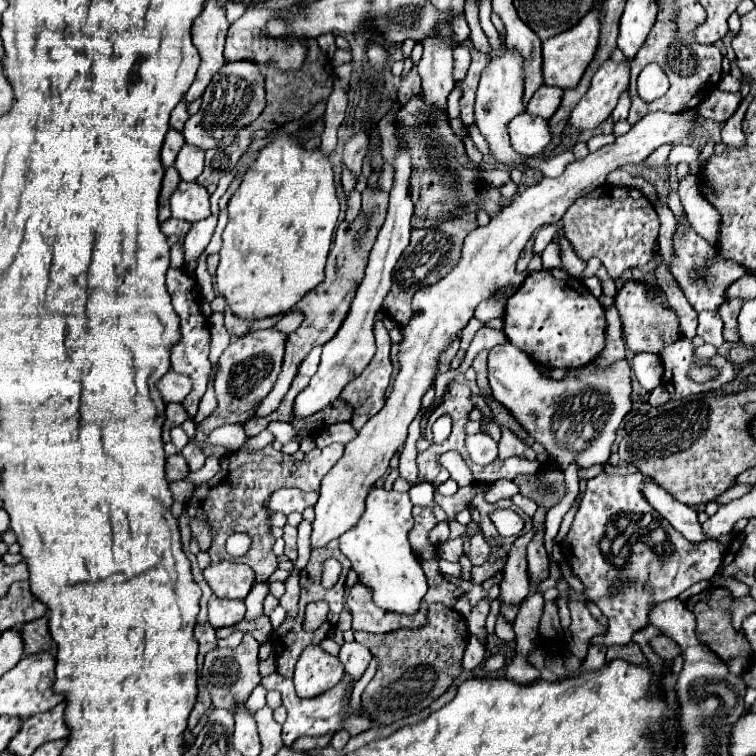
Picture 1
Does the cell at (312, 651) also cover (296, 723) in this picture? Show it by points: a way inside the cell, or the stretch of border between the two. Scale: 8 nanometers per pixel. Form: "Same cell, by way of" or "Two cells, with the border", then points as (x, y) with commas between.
Two cells, with the border (292, 678), (297, 696), (302, 699), (309, 699), (320, 696), (334, 688), (344, 678), (344, 673)

